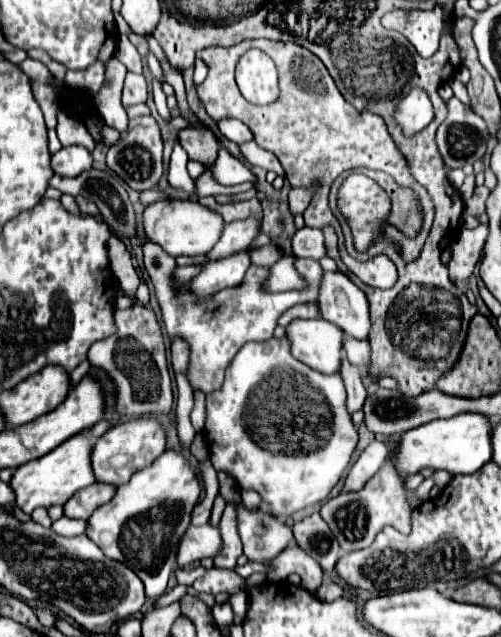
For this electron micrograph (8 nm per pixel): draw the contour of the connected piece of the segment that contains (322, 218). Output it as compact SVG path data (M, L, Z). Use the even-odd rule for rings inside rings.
M244 39L232 47L200 49L200 51L196 51L196 57L200 57L210 69L206 81L196 87L198 97L206 107L206 113L214 121L238 119L238 121L246 123L250 127L250 131L254 133L256 143L262 149L272 151L280 159L292 187L310 187L318 179L320 189L316 191L316 195L312 197L312 203L304 211L304 223L308 227L318 227L318 229L322 229L324 225L332 225L338 236L339 254L344 265L366 285L372 285L378 289L390 289L396 283L394 263L382 253L368 261L352 259L344 247L342 227L328 205L330 185L336 179L336 175L340 175L342 171L366 167L366 169L376 169L376 171L384 171L384 173L392 175L400 187L408 187L418 195L423 225L419 236L414 239L406 238L400 230L396 231L394 227L388 227L386 233L396 245L402 247L402 253L406 259L416 257L420 253L432 227L432 215L434 215L432 201L430 201L430 195L426 193L426 189L422 189L422 185L418 185L414 181L414 177L410 175L408 163L402 157L402 153L398 151L398 147L394 145L384 121L378 115L364 113L364 111L350 107L350 103L344 101L342 93L338 91L336 83L332 81L324 63L314 53L310 53L308 49L304 49L296 43L280 43L280 41L270 41L270 39ZM248 49L264 49L264 53L268 53L274 59L274 63L278 65L282 97L278 97L278 101L274 101L270 105L262 105L262 107L250 105L240 95L234 73L236 73L236 65L238 65L240 57Z

